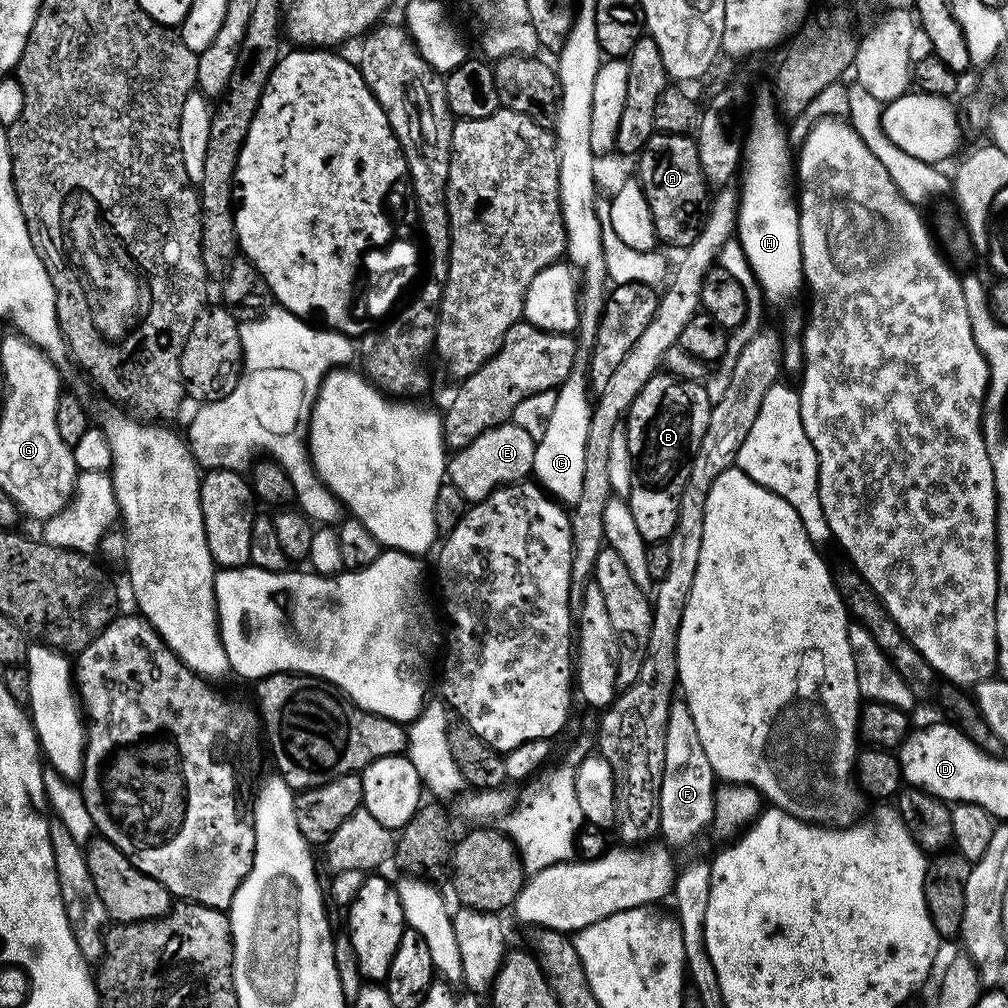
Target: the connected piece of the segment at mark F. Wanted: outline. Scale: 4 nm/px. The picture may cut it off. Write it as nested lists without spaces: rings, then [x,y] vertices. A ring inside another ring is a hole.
[[[682,698],[673,699],[668,711],[663,778],[660,781],[658,802],[659,833],[669,845],[688,844],[711,827],[713,812],[716,809],[715,789],[716,775],[710,766],[710,760],[706,757],[701,739],[698,738],[697,727],[694,726],[689,706]]]

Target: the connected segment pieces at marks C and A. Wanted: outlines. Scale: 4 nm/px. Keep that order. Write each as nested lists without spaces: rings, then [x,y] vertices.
[[[577,366],[557,389],[554,409],[551,410],[550,418],[544,428],[544,433],[537,439],[532,472],[535,481],[540,484],[548,494],[559,500],[566,506],[574,506],[581,497],[582,478],[585,477],[585,452],[588,445],[589,424],[592,417],[593,403],[590,398],[590,380],[587,371]]]
[[[657,131],[639,153],[639,160],[639,175],[652,207],[657,241],[661,245],[673,244],[676,248],[695,245],[710,207],[710,185],[702,172],[702,162],[698,160],[695,139],[688,134]]]

